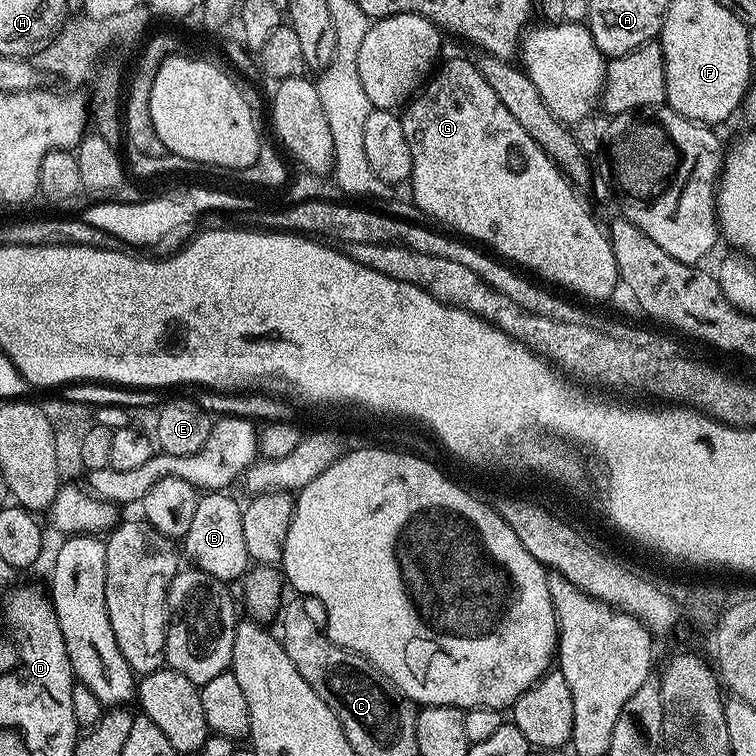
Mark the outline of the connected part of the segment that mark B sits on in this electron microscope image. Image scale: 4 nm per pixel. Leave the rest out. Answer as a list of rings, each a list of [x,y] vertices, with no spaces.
[[[227,491],[208,492],[201,495],[198,510],[190,530],[182,538],[182,552],[189,556],[191,567],[200,568],[206,574],[225,582],[239,581],[249,571],[250,561],[246,542],[242,538],[242,504]]]

